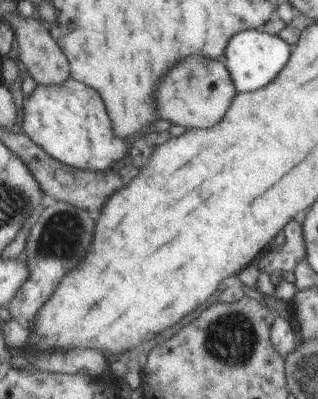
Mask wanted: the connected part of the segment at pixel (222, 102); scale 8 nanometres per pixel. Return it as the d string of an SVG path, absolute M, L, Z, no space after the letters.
M192 54L178 60L172 70L168 70L156 82L156 114L164 120L170 118L170 123L182 128L212 128L222 120L232 102L232 96L236 94L237 90L224 62Z

